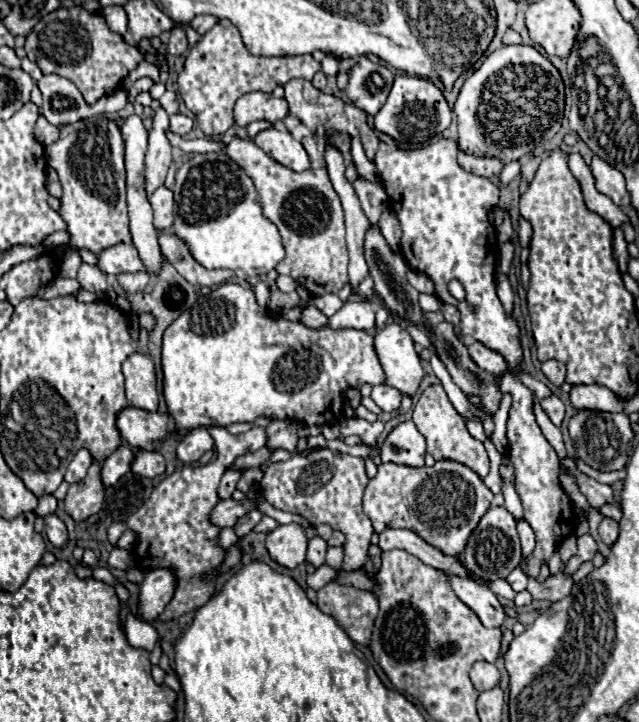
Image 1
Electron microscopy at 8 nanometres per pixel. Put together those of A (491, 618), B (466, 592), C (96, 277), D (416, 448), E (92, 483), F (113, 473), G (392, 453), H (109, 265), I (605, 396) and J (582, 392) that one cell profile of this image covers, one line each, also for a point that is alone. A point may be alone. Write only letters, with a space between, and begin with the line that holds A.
A B
C
D G
E
F
H
I J

